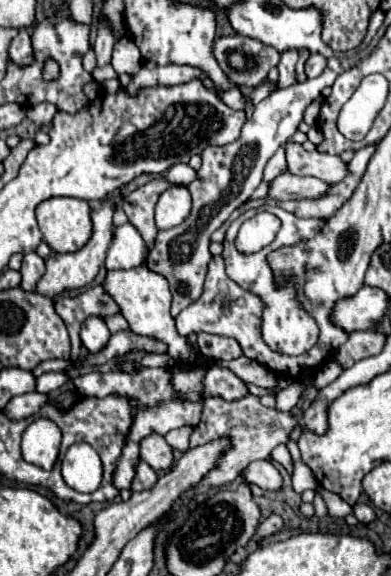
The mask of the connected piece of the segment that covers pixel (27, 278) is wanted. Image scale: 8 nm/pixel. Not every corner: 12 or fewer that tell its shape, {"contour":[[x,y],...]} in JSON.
{"contour":[[36,252],[22,260],[20,288],[34,292],[44,274],[44,260]]}

